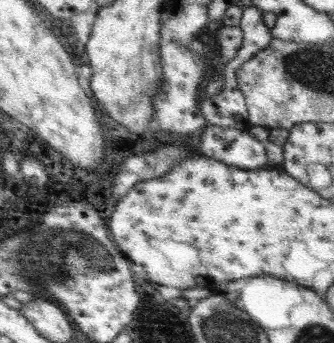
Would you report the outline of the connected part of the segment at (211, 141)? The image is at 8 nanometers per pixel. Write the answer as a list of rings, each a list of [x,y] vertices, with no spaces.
[[[203,127],[199,133],[199,157],[221,161],[229,167],[257,171],[267,165],[265,145],[255,139],[249,129]]]

